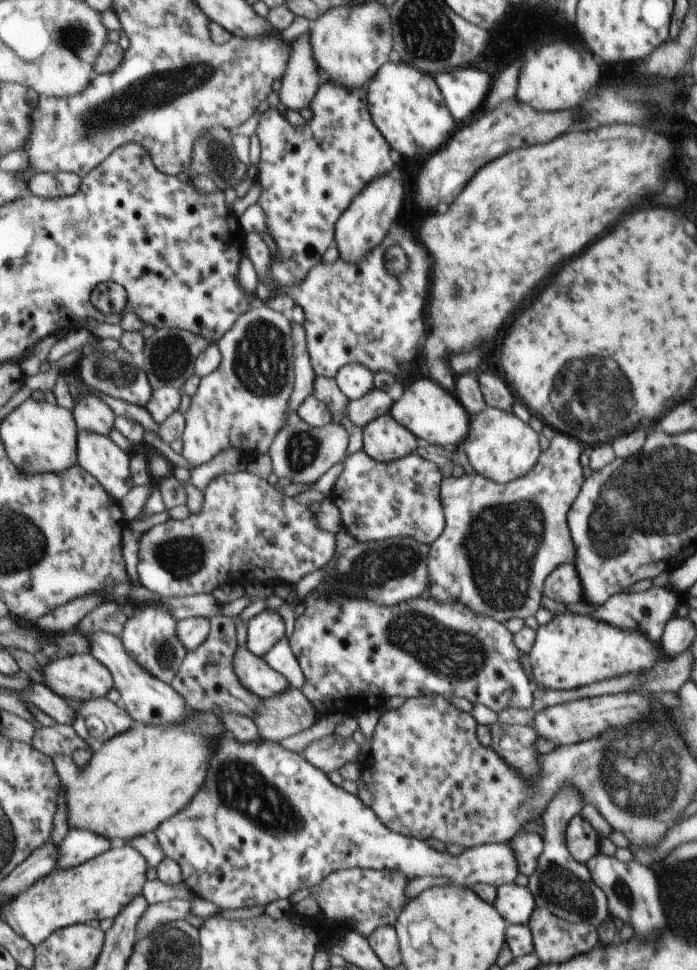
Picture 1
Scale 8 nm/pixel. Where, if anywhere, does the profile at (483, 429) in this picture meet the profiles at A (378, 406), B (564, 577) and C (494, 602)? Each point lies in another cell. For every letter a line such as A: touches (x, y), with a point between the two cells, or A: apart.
A: apart
B: apart
C: touches (509, 480)

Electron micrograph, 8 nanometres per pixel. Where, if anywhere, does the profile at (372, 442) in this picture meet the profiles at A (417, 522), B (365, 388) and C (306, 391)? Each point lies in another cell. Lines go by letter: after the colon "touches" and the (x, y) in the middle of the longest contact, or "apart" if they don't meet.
A: touches (385, 461)
B: apart
C: apart

